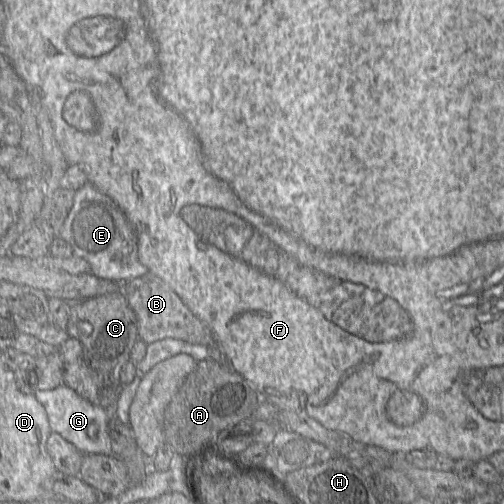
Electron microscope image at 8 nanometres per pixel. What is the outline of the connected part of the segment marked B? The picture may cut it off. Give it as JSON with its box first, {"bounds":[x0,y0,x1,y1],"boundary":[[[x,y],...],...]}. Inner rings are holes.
{"bounds":[122,271,216,346],"boundary":[[[148,271],[140,277],[123,282],[122,291],[129,306],[135,312],[138,337],[146,344],[165,338],[174,338],[201,346],[216,344],[209,326],[197,318],[168,284],[152,272]]]}

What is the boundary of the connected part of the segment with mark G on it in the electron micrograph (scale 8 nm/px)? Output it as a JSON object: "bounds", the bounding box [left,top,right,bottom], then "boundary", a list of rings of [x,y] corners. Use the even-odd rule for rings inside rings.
{"bounds":[35,384,113,455],"boundary":[[[64,384],[53,390],[38,390],[35,397],[46,410],[52,432],[60,434],[84,455],[113,455],[112,439],[108,433],[109,415],[101,407],[90,403]]]}

